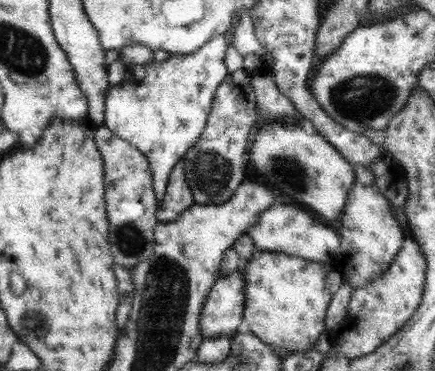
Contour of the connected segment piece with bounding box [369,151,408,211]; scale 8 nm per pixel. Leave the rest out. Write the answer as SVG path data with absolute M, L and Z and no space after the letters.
M381 151L380 157L376 157L370 165L374 174L376 188L382 193L392 206L398 206L404 211L408 200L408 179L404 177L404 169L388 157L386 151Z

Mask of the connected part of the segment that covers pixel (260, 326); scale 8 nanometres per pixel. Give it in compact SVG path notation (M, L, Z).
M257 251L241 269L244 274L243 321L262 342L273 348L282 348L291 354L312 351L322 333L326 333L327 309L342 284L342 274L333 264L304 260L303 258L272 251Z

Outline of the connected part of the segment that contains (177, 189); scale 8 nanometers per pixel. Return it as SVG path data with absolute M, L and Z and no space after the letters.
M178 161L170 173L164 199L160 200L160 206L156 209L158 223L166 224L176 220L183 210L187 210L194 203L192 191L186 182L184 164Z

